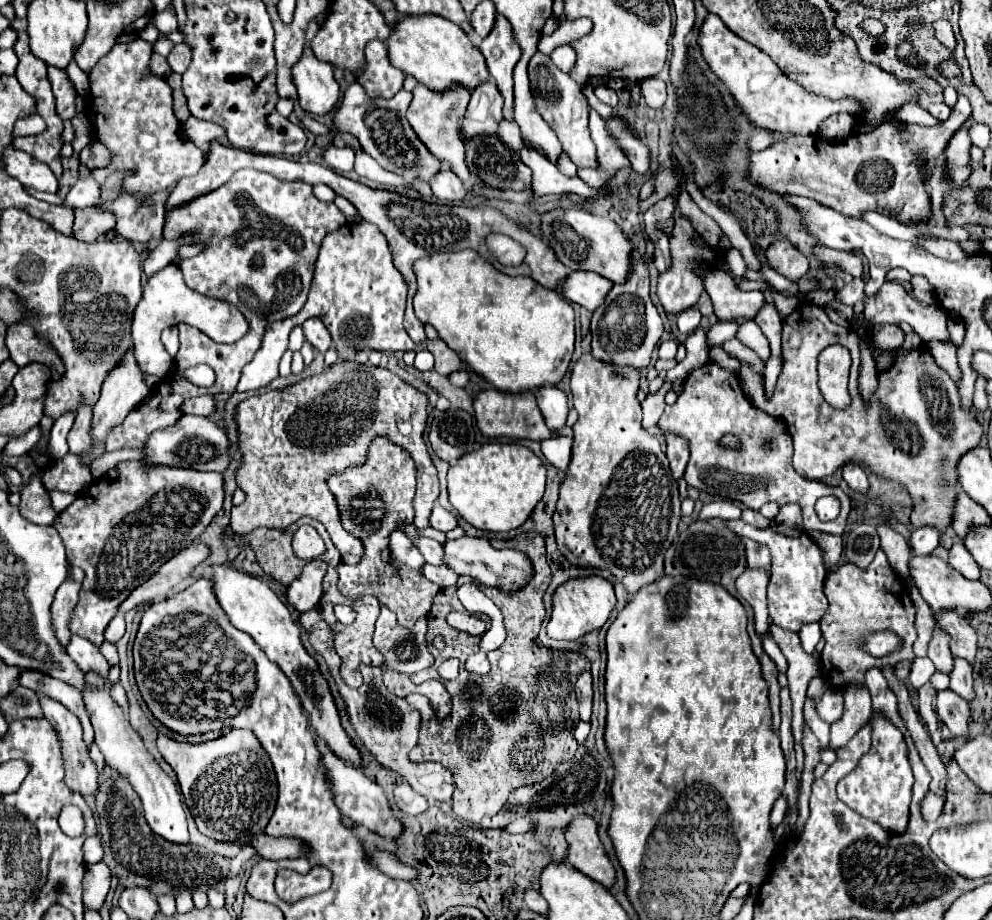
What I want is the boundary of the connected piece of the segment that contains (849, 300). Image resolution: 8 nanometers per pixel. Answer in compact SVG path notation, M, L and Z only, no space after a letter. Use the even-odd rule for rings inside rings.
M863 279L854 280L855 288L851 288L851 294L849 296L836 296L836 299L841 303L849 306L853 306L858 301L864 301L866 309L864 309L864 317L874 323L874 325L886 325L886 323L900 323L900 321L906 321L918 335L924 343L928 341L942 341L942 343L948 343L952 341L950 339L950 333L948 333L948 327L946 327L946 319L948 315L944 313L944 309L940 305L924 305L920 303L918 299L912 299L904 287L900 283L894 283L894 281L886 281L882 285L882 289L878 291L878 301L872 301L874 298L867 298L864 294L864 281Z

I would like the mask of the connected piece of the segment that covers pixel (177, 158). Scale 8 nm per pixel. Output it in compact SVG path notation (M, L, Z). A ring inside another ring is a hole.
M136 39L130 43L116 43L114 49L102 57L92 69L90 77L90 93L92 93L92 109L90 119L94 121L94 129L98 141L104 143L112 153L112 163L106 169L96 169L94 177L102 183L114 169L134 169L136 173L126 177L124 191L128 193L156 193L166 187L174 187L180 179L196 175L204 165L204 153L190 141L180 135L180 123L172 111L172 89L164 79L148 75L148 61L152 55L152 45L144 39Z

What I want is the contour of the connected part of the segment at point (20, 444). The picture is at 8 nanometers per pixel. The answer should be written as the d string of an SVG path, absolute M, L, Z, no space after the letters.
M36 425L36 427L32 427L30 431L26 431L20 439L12 439L8 445L6 445L6 453L8 455L26 455L38 441L40 441L40 437L42 437L42 429L40 429L40 425Z

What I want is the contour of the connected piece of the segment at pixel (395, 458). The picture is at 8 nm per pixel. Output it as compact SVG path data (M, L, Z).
M378 437L372 447L368 461L362 467L352 467L340 475L328 477L328 487L336 495L342 525L346 531L356 535L364 545L364 557L354 567L338 567L340 575L340 591L348 599L358 599L364 581L364 569L368 571L368 591L382 605L396 613L398 623L404 627L414 627L414 623L428 615L434 595L440 591L438 585L430 583L420 571L408 571L406 567L392 567L392 555L388 551L388 535L400 527L400 523L412 523L414 509L414 487L416 487L416 465L412 457L402 449Z

